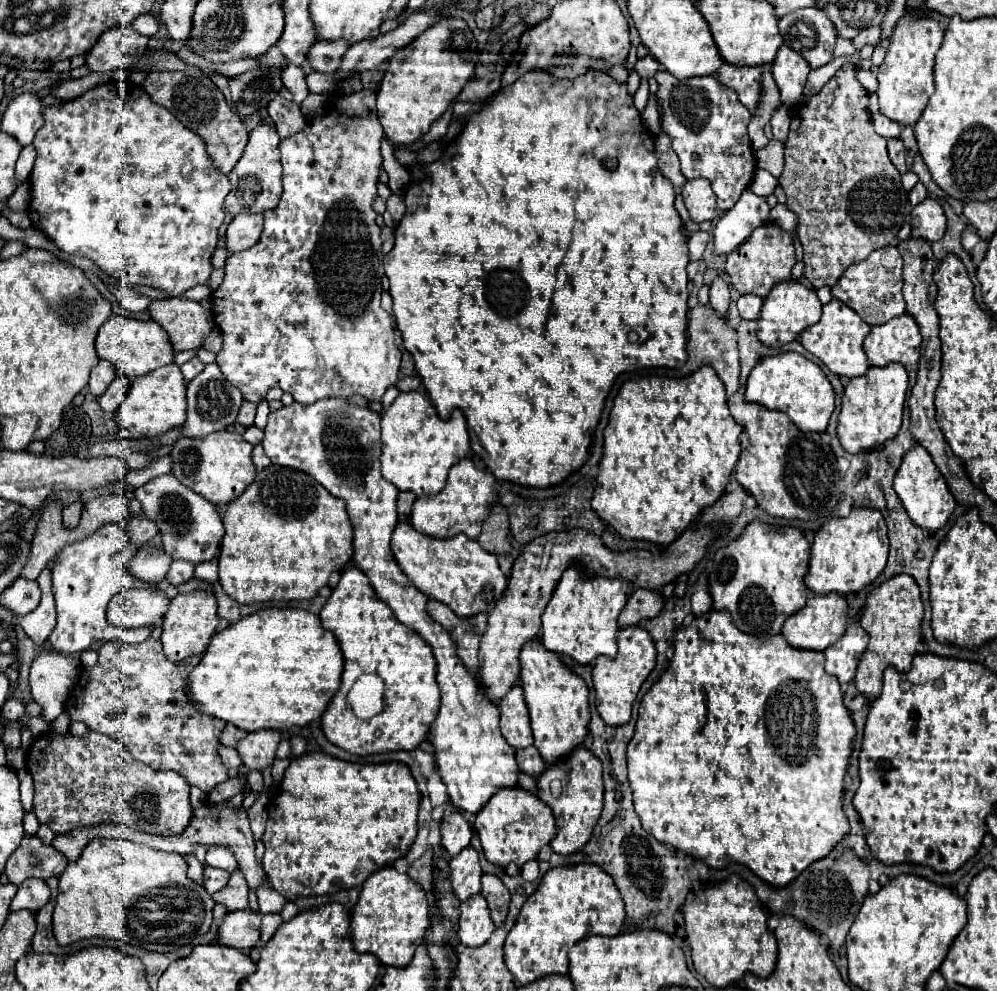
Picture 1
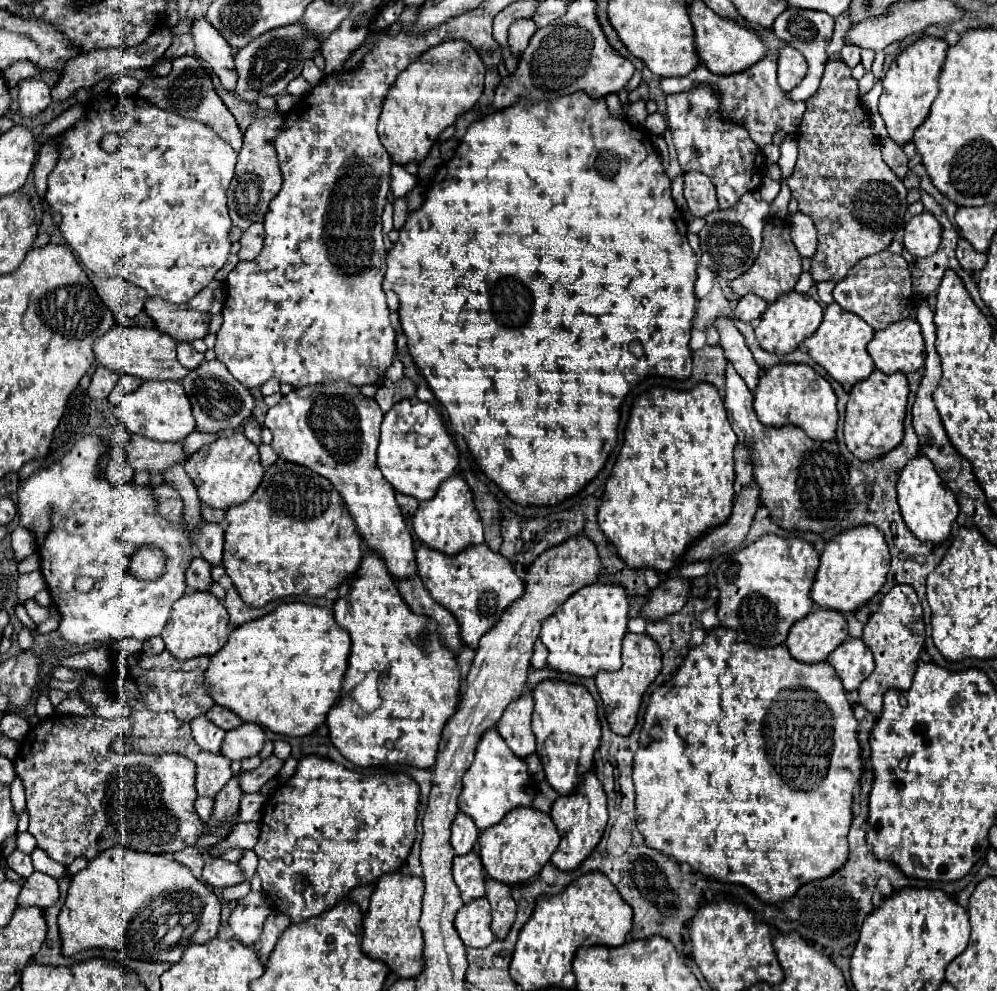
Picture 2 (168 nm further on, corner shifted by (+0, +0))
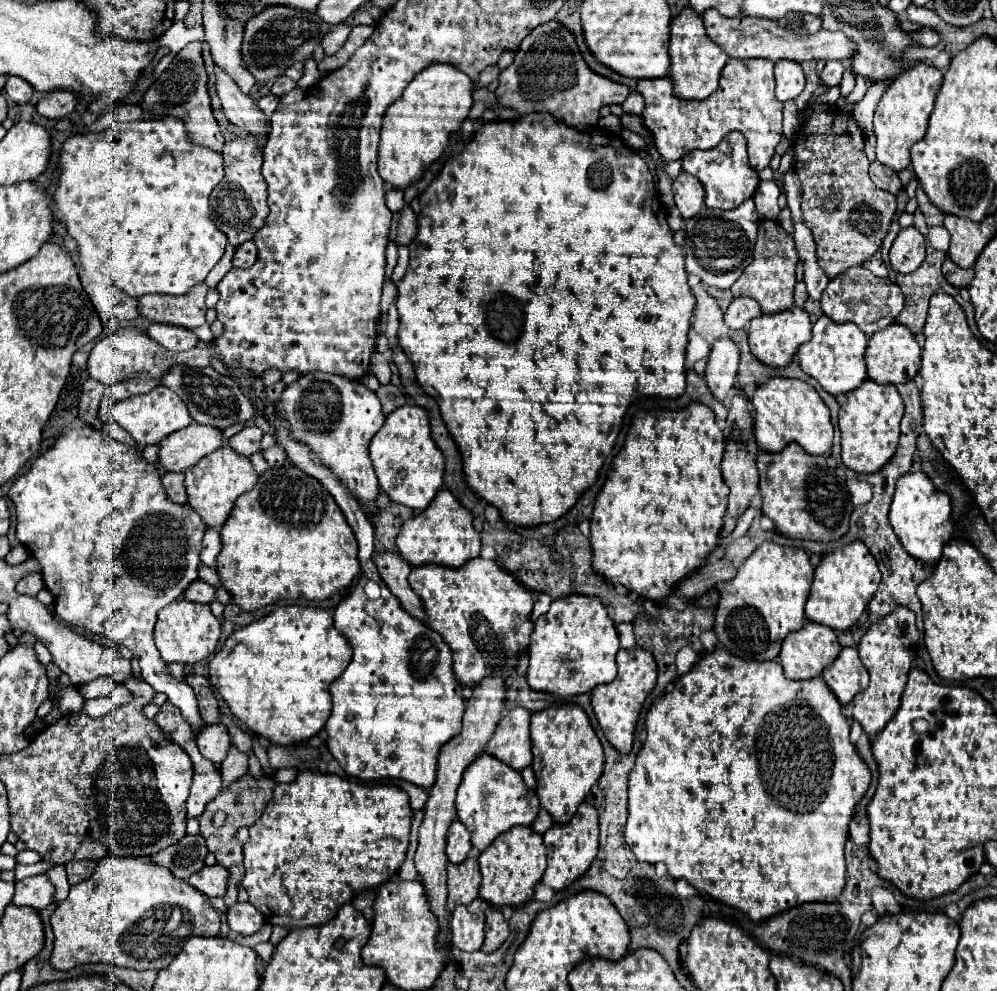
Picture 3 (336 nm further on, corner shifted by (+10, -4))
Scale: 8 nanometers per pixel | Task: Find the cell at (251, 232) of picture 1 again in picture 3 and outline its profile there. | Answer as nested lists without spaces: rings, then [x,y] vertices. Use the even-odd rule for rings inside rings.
[[[244,242],[244,246],[238,246],[236,248],[236,254],[234,254],[234,268],[250,268],[254,262],[256,262],[256,246],[254,242]]]

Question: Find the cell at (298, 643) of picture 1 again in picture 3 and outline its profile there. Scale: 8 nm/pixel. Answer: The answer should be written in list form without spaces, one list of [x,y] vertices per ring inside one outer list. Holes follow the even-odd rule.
[[[284,606],[270,616],[238,628],[210,662],[210,682],[222,694],[232,714],[244,722],[252,732],[262,734],[274,744],[300,744],[316,736],[332,710],[330,684],[344,672],[352,660],[350,642],[334,628],[332,614],[322,608]]]

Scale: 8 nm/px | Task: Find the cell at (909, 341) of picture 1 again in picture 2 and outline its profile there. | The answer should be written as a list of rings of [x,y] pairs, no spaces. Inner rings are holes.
[[[914,318],[878,330],[868,344],[874,366],[884,374],[914,372],[924,366],[924,338]]]

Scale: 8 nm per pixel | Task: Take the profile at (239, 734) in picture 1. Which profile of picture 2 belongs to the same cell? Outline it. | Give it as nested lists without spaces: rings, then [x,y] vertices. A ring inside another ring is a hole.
[[[214,706],[214,708],[210,710],[210,714],[206,714],[206,716],[208,716],[210,722],[214,722],[218,728],[222,728],[222,730],[226,730],[226,732],[236,730],[236,728],[242,724],[242,720],[240,720],[234,712],[230,712],[230,710],[226,710],[226,708],[220,708],[220,706]]]

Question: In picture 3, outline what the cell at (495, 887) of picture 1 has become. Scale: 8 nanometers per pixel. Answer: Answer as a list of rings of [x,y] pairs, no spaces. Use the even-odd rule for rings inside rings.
[[[488,908],[488,914],[486,914],[486,938],[484,938],[484,944],[482,944],[482,952],[498,950],[504,944],[506,938],[508,938],[508,922],[504,920],[500,910]]]

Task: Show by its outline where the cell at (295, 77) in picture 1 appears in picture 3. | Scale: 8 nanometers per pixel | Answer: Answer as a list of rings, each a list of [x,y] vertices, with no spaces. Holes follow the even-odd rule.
[[[280,76],[280,78],[272,84],[272,94],[274,94],[274,96],[284,96],[284,94],[288,94],[288,92],[294,90],[294,88],[296,88],[296,82],[294,82],[292,78]]]

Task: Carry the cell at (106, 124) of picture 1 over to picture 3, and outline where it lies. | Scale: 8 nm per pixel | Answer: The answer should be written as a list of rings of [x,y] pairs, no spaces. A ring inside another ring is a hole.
[[[178,118],[116,122],[114,126],[110,126],[108,130],[102,130],[102,132],[90,132],[90,134],[72,136],[62,146],[60,168],[62,168],[60,184],[58,184],[56,192],[54,192],[54,216],[58,218],[58,222],[62,222],[68,228],[68,234],[78,242],[80,260],[82,260],[82,266],[84,266],[84,270],[86,270],[86,274],[90,278],[106,280],[110,284],[116,284],[118,288],[122,288],[126,294],[132,294],[134,298],[140,298],[142,294],[152,294],[152,292],[180,296],[180,294],[186,294],[198,282],[204,282],[206,274],[222,258],[224,248],[226,248],[228,242],[226,242],[224,234],[210,220],[210,206],[208,206],[208,196],[210,196],[212,188],[224,178],[222,154],[214,152],[214,150],[208,150],[204,146],[202,148],[200,146],[192,146],[192,142],[188,142],[188,138],[184,134],[184,122],[180,122]]]

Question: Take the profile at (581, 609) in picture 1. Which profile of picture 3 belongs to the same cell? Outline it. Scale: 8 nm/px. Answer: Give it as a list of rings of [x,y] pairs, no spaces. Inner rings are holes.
[[[572,594],[568,598],[556,598],[550,604],[550,610],[536,620],[536,628],[532,632],[532,642],[528,648],[530,666],[526,672],[528,684],[536,692],[554,694],[558,698],[578,696],[578,694],[590,694],[596,686],[612,682],[616,678],[616,652],[620,650],[618,632],[614,628],[614,622],[608,614],[608,608],[598,598],[584,598],[578,594]]]

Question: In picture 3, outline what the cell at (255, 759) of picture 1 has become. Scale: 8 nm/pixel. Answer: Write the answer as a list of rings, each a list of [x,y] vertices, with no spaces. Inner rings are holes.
[[[206,724],[196,736],[196,744],[204,758],[212,762],[222,762],[230,746],[230,734],[222,724]]]

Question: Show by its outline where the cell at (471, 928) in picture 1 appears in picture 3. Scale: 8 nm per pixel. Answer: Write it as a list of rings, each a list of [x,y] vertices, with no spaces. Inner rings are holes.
[[[474,900],[470,906],[456,906],[450,920],[450,944],[462,952],[480,950],[484,940],[484,912],[488,904]]]

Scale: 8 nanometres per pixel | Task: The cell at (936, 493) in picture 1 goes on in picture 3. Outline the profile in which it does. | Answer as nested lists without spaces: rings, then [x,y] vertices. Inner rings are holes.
[[[914,470],[906,474],[906,478],[900,478],[900,482],[896,484],[894,502],[890,506],[890,524],[912,558],[926,564],[936,564],[942,558],[942,548],[954,538],[950,510],[952,506],[948,502],[948,494],[932,486],[922,470]]]

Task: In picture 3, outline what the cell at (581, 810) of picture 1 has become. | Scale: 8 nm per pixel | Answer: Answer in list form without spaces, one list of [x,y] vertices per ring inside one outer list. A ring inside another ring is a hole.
[[[584,802],[576,816],[572,818],[570,824],[560,826],[554,824],[546,834],[544,834],[544,844],[548,848],[548,868],[542,876],[542,884],[550,886],[554,892],[560,892],[564,888],[568,888],[576,878],[580,878],[592,864],[592,860],[596,858],[598,852],[598,812],[592,804]]]

